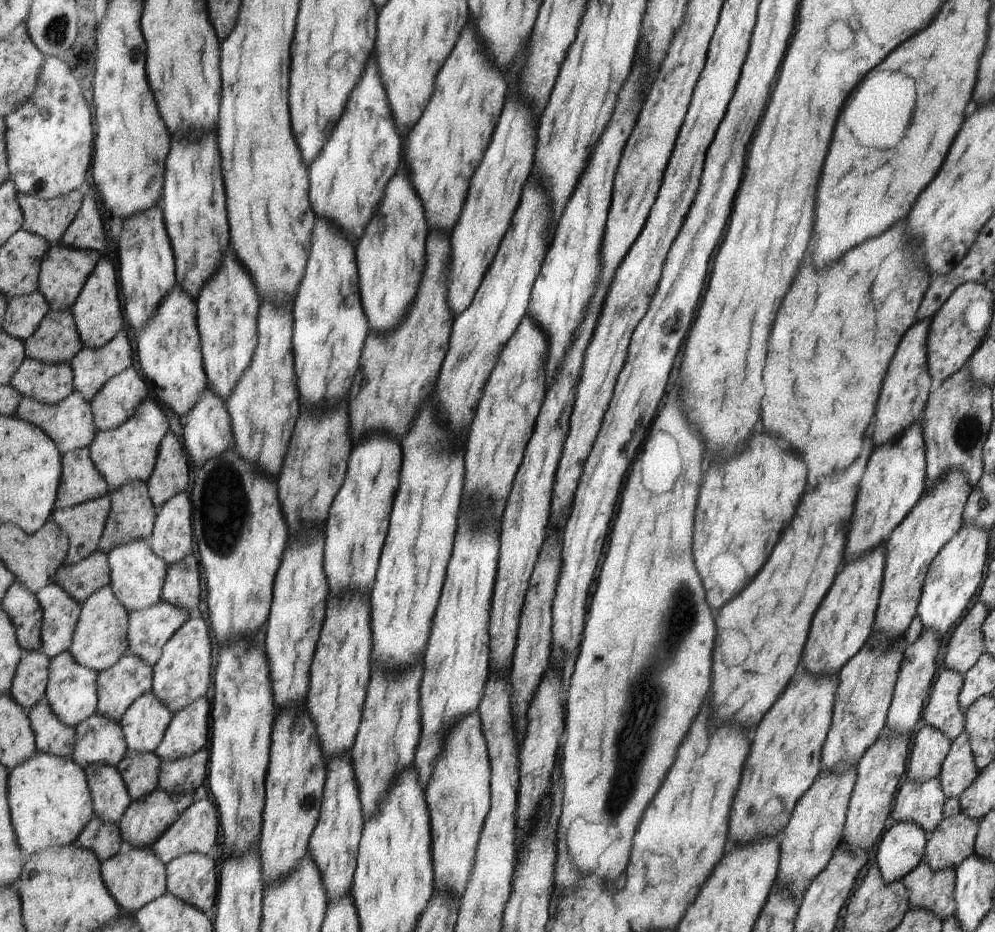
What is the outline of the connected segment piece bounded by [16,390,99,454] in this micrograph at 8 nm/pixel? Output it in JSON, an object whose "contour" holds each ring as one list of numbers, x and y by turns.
{"contour":[[77,390,68,399,56,405,48,405,31,397,23,397,16,416,42,428,56,442,62,454,77,449,89,449,99,431,92,404]]}

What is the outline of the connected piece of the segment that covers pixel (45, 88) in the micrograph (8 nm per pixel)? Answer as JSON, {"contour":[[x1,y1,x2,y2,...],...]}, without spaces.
{"contour":[[46,56,44,67,41,68,37,90,33,96,6,118,8,163,10,178,16,184,19,194,39,197,43,201,54,199,73,191,79,191,87,180,87,172,93,162,93,112,83,96,83,88,79,80,71,74,69,66,58,57]]}

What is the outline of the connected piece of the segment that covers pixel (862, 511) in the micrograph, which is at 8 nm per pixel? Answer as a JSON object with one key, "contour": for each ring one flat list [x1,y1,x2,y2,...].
{"contour":[[919,421,903,429,897,437,873,449,868,456,854,498,845,535,843,563,863,556,871,548,885,544,893,529,907,516,924,491,926,462]]}

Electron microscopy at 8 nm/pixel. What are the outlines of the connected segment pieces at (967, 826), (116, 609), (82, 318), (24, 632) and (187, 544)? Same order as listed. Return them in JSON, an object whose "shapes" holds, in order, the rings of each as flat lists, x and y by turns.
{"shapes":[[[962,811,944,817,926,838,923,859,929,868,935,872,943,868,955,870,967,856,971,856,979,821]],[[111,586,101,588,101,591,89,596,89,599,85,600,82,605,80,624,77,624,76,636,70,652,81,664,92,670,97,670,97,672,109,670,126,653,130,652,128,638,129,616,128,609,121,604,121,600,113,592,113,588]],[[103,253,101,260,97,263,96,270,88,278,84,291,80,298,72,306,71,312,76,320,77,330,80,332,84,342,84,348,100,349,109,344,125,326,125,314,121,308,119,298,119,280,117,270,106,254]],[[16,580,13,587,9,588,1,606,12,617,24,651,42,650,45,610,41,607,37,593,31,592]],[[187,494,173,496,158,509,156,528,148,542,167,565,181,563,195,551,193,510]]]}

